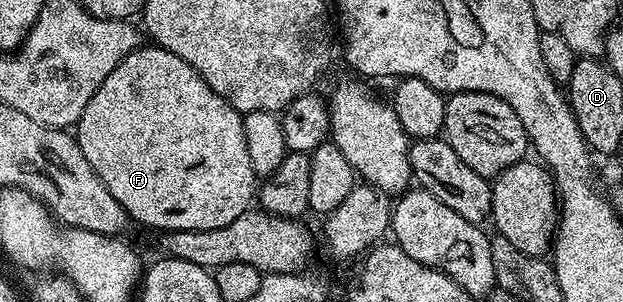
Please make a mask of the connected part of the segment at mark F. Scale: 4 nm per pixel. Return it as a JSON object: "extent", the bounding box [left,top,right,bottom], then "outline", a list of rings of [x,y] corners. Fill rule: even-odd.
{"extent":[75,46,259,233],"outline":[[[138,46],[131,54],[127,54],[127,58],[123,58],[123,62],[119,62],[119,66],[115,66],[115,70],[111,70],[111,74],[107,74],[107,78],[103,78],[103,86],[99,86],[99,90],[95,90],[91,102],[87,102],[87,110],[83,110],[83,114],[77,119],[75,125],[79,150],[83,150],[83,158],[87,158],[87,162],[91,162],[91,170],[95,170],[95,174],[99,174],[103,186],[107,186],[107,190],[111,190],[115,202],[119,202],[119,206],[123,206],[130,221],[137,223],[138,220],[139,223],[146,224],[149,228],[157,228],[156,230],[160,230],[162,233],[214,230],[221,226],[227,226],[244,212],[250,211],[252,204],[249,203],[252,200],[254,203],[255,193],[259,188],[259,177],[251,166],[251,154],[247,154],[245,121],[242,113],[235,111],[222,96],[215,94],[215,90],[211,90],[211,86],[207,86],[205,79],[190,64],[183,62],[183,58],[179,58],[179,54],[171,54],[171,50],[166,48],[145,47]]]}

